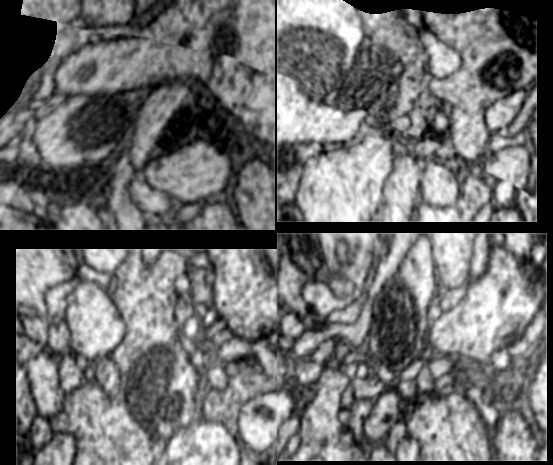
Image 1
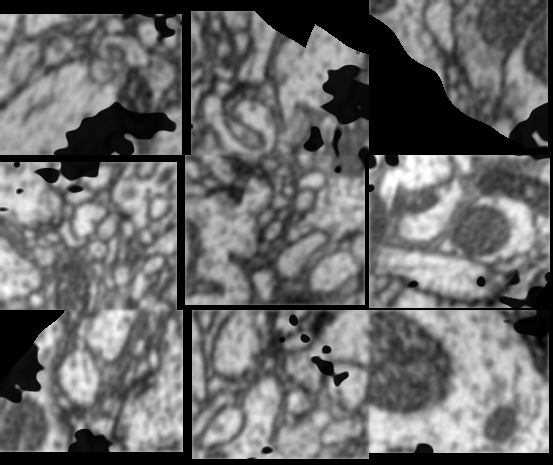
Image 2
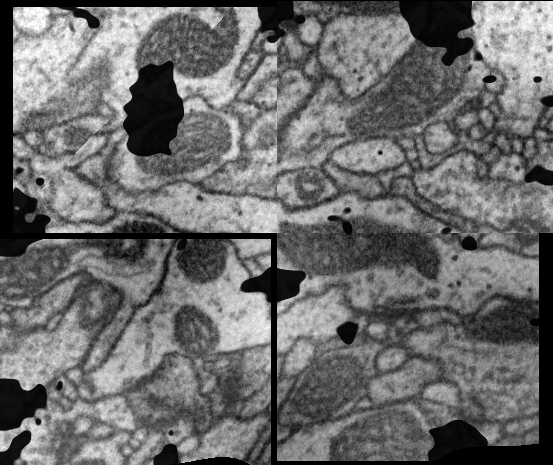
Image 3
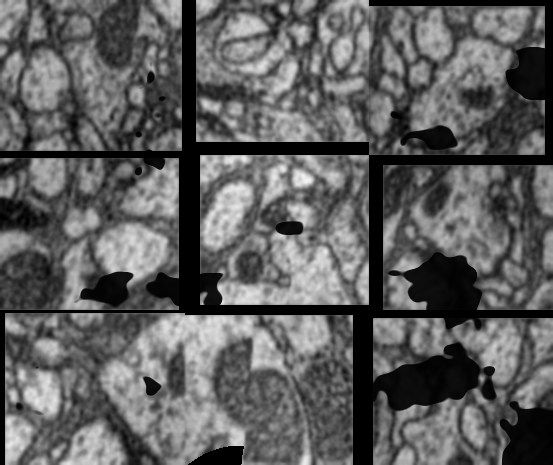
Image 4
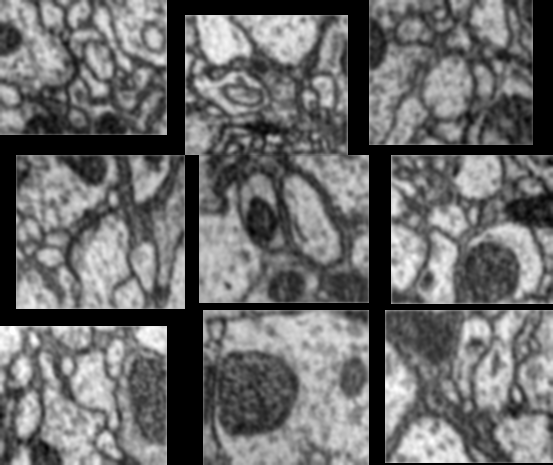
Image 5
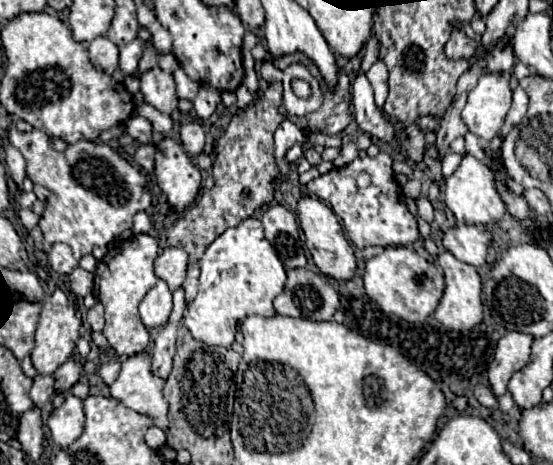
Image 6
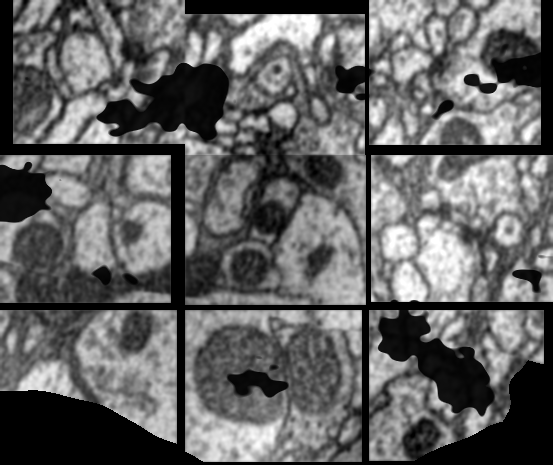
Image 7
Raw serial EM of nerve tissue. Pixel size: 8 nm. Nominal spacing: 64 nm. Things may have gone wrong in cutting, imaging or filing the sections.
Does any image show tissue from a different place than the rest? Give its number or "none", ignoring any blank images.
3

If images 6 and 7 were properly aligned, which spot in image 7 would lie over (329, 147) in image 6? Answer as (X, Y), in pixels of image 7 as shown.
(229, 122)

